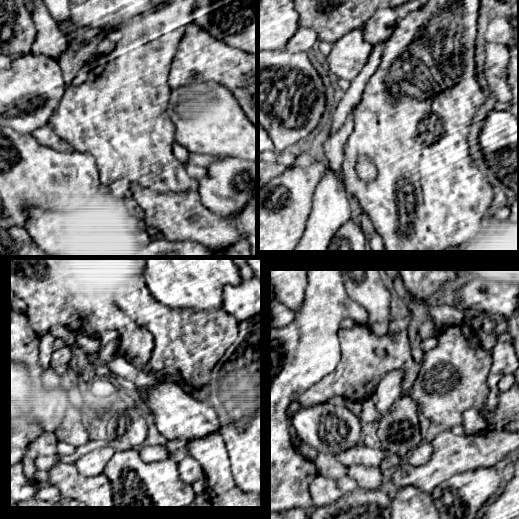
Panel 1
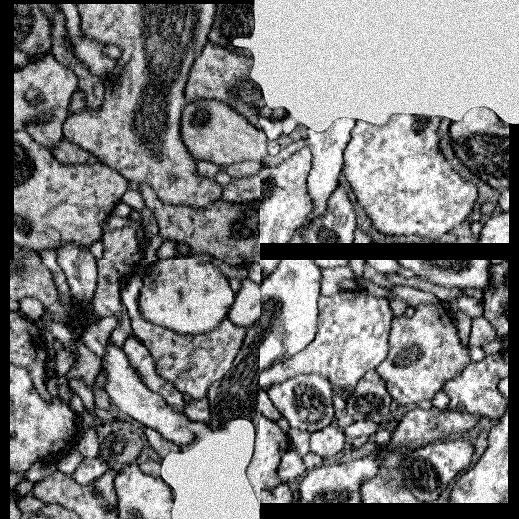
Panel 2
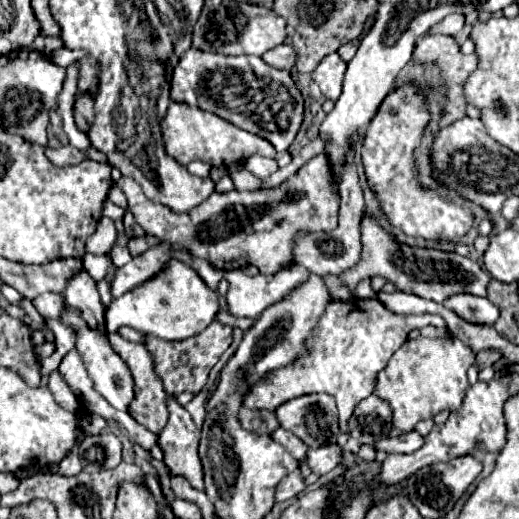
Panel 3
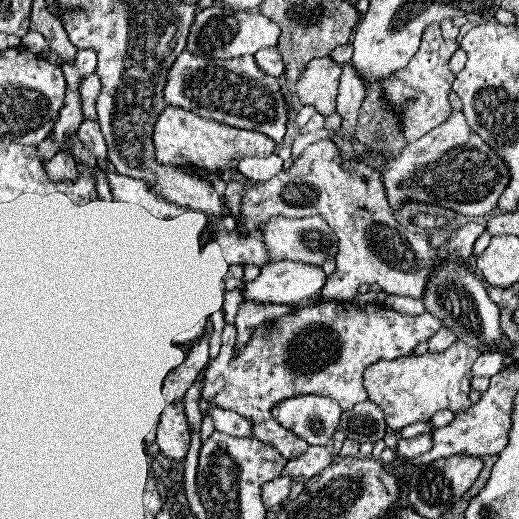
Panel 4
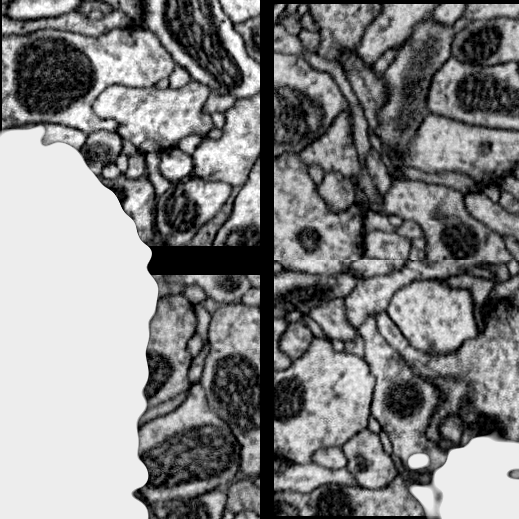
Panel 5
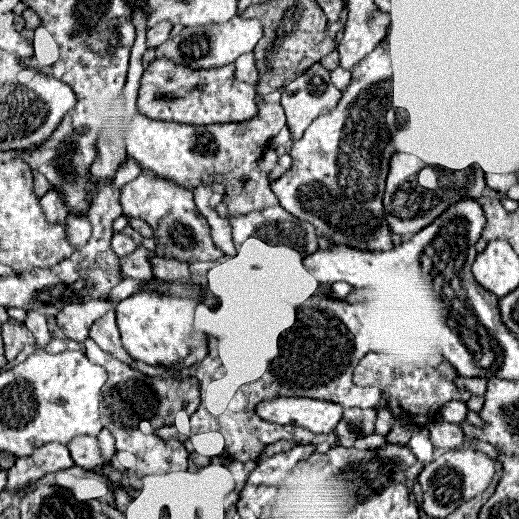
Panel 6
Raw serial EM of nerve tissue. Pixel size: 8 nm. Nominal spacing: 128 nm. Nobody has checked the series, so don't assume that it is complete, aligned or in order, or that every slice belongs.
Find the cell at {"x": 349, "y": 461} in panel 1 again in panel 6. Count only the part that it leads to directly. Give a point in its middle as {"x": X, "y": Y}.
{"x": 446, "y": 436}

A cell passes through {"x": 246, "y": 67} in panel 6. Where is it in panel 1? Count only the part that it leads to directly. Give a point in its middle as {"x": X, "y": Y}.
{"x": 305, "y": 38}

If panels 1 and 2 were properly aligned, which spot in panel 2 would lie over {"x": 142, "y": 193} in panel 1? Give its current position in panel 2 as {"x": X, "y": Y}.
{"x": 160, "y": 201}

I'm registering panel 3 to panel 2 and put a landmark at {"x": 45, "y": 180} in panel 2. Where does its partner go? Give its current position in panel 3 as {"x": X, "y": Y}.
{"x": 32, "y": 177}

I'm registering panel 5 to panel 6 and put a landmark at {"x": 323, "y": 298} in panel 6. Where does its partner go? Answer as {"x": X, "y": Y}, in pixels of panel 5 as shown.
{"x": 65, "y": 24}

